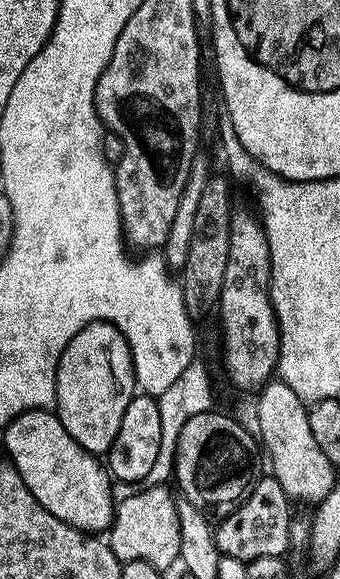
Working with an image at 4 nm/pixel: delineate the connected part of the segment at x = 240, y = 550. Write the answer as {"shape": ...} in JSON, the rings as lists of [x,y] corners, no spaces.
{"shape":[[[273,475],[258,478],[250,493],[228,517],[222,518],[214,526],[215,546],[224,557],[232,557],[244,563],[253,559],[266,557],[283,557],[291,544],[292,498],[281,487],[281,483]]]}

